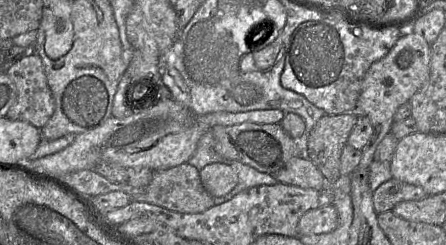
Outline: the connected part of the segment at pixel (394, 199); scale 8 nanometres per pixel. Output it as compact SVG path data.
M392 178L373 191L373 206L379 214L391 211L399 202L421 200L427 196L427 192L422 187Z

